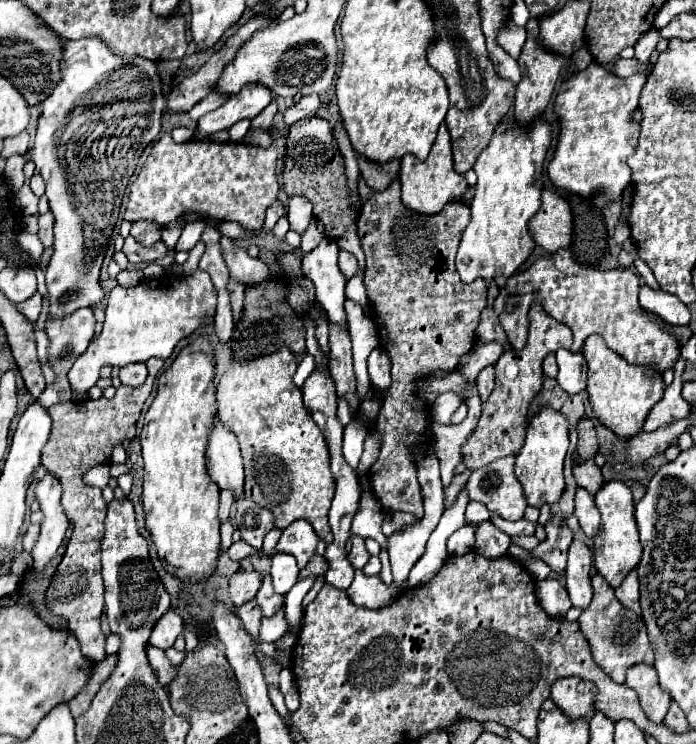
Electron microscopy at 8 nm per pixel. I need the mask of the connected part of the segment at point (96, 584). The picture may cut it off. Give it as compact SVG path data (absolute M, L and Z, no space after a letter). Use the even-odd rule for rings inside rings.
M149 358L147 382L137 388L121 386L111 400L107 398L99 400L87 398L83 402L69 400L49 408L49 414L53 418L53 430L49 442L43 448L41 462L61 482L63 488L61 508L69 518L69 524L73 526L73 534L67 544L63 562L57 566L57 576L53 576L53 582L45 598L53 614L65 616L69 620L69 630L77 636L83 656L93 662L101 662L107 656L105 654L107 638L101 632L101 614L105 604L101 580L101 540L105 536L103 520L107 514L107 502L103 500L99 488L87 486L83 482L83 474L97 464L111 464L111 450L117 444L123 444L123 440L135 438L135 422L143 410L145 400L151 394L153 378L161 370L161 366L163 366L161 358ZM75 554L81 558L73 558Z

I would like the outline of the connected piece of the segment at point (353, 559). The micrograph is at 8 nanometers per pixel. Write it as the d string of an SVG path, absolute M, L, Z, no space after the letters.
M351 536L351 552L349 552L349 562L353 564L353 568L363 568L369 560L369 552L365 550L363 538L359 536Z

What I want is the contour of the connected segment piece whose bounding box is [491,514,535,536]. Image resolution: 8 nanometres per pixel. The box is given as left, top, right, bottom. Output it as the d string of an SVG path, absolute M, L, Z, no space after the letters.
M491 514L491 522L509 536L531 536L535 532L535 524L527 522L525 518L517 520L517 522L507 522L507 520L501 520L501 516L497 518L495 514Z

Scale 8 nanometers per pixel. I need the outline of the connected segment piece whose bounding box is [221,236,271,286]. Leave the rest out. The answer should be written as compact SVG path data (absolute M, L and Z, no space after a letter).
M221 236L221 250L223 250L223 258L225 264L229 268L229 274L239 282L239 284L261 284L265 280L269 280L271 270L265 262L261 262L259 258L251 258L243 248L235 246L229 238Z

